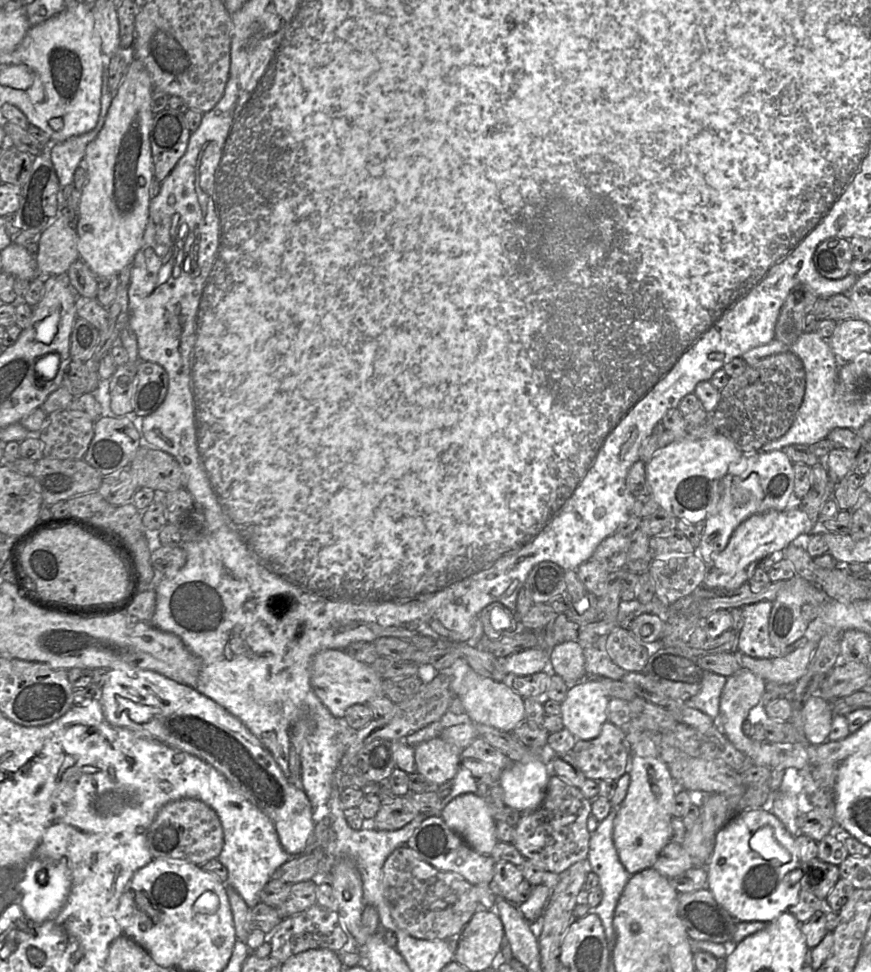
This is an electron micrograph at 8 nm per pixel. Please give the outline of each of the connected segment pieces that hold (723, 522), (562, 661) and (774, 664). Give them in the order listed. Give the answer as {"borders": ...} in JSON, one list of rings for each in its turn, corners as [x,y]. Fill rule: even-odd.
{"borders":[[[[757,451],[743,454],[741,459],[730,467],[730,471],[722,480],[722,496],[716,510],[705,520],[705,529],[697,547],[697,553],[708,566],[715,556],[725,549],[735,529],[750,516],[770,511],[785,511],[789,497],[794,493],[794,463],[790,461],[784,451],[765,453]]],[[[574,641],[556,645],[550,650],[549,670],[562,677],[568,685],[587,679],[584,648]]],[[[808,641],[805,646],[777,658],[752,658],[736,651],[736,657],[742,669],[748,669],[763,678],[766,682],[795,685],[809,667],[813,644]]]]}

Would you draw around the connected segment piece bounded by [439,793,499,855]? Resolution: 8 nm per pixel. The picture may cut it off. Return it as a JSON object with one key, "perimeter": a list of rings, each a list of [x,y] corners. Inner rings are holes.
{"perimeter":[[[469,793],[456,797],[439,816],[451,830],[482,855],[490,855],[499,841],[495,820],[484,800],[476,794]]]}

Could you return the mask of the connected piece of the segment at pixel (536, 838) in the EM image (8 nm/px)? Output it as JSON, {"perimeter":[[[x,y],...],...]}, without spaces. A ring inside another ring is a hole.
{"perimeter":[[[552,774],[541,805],[533,811],[522,812],[515,826],[514,846],[526,859],[532,860],[541,868],[554,874],[560,874],[574,863],[585,860],[588,858],[591,836],[587,828],[588,817],[592,814],[591,801],[583,795],[581,789]]]}

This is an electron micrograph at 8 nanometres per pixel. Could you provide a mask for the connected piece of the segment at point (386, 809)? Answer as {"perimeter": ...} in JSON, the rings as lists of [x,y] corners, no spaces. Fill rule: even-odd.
{"perimeter":[[[396,797],[392,802],[381,805],[374,818],[374,828],[387,831],[398,830],[419,814],[408,797]]]}

